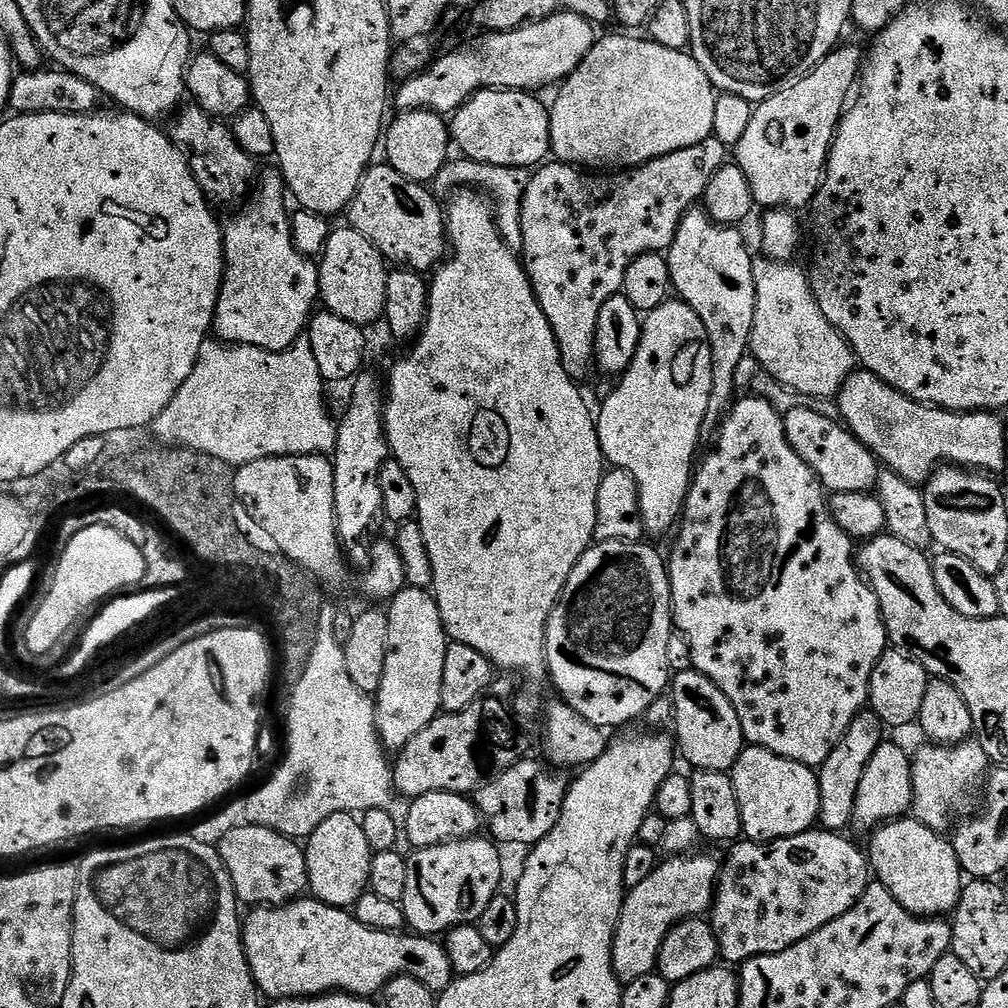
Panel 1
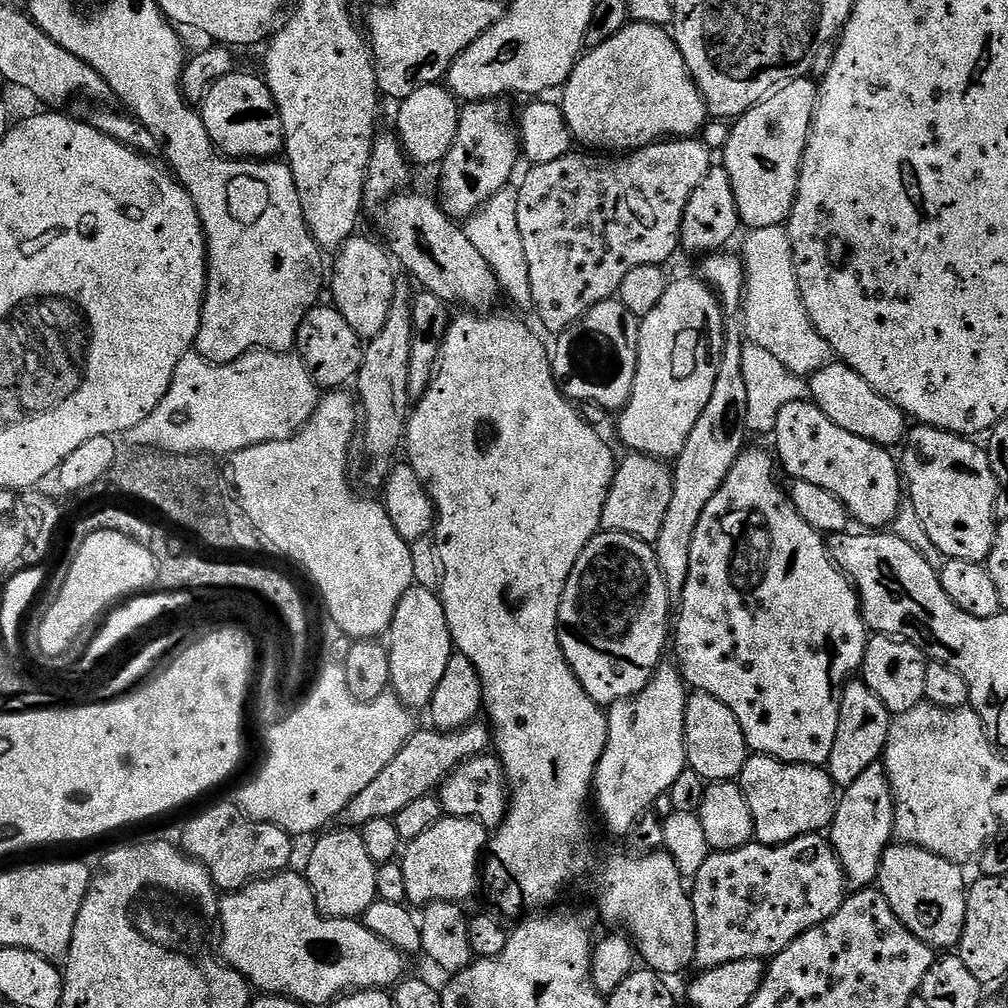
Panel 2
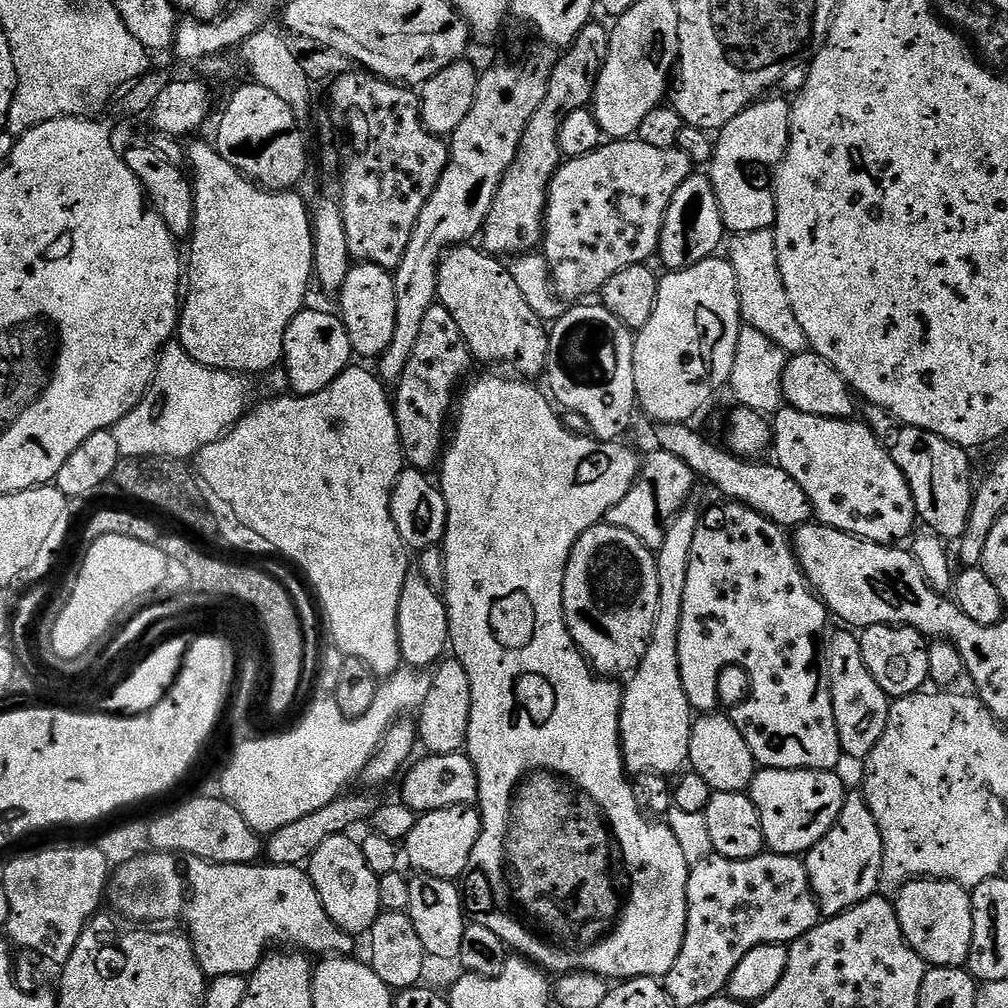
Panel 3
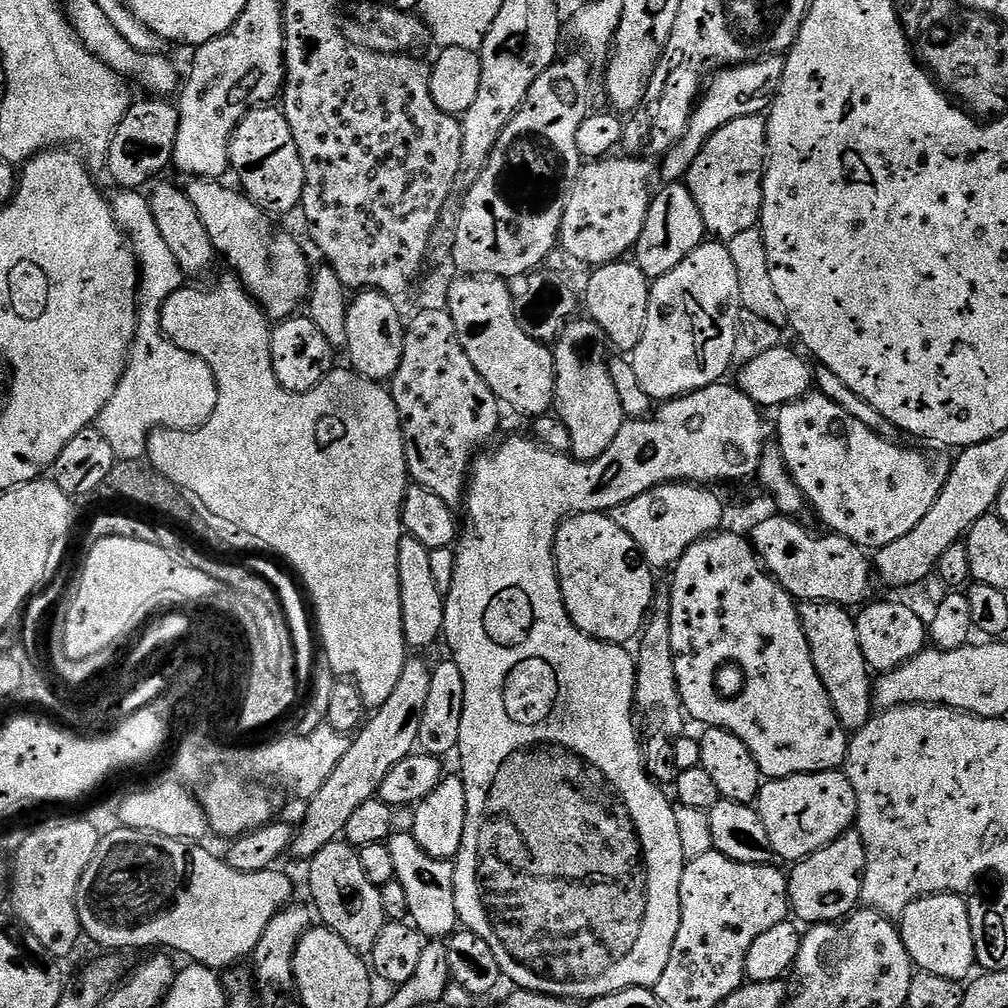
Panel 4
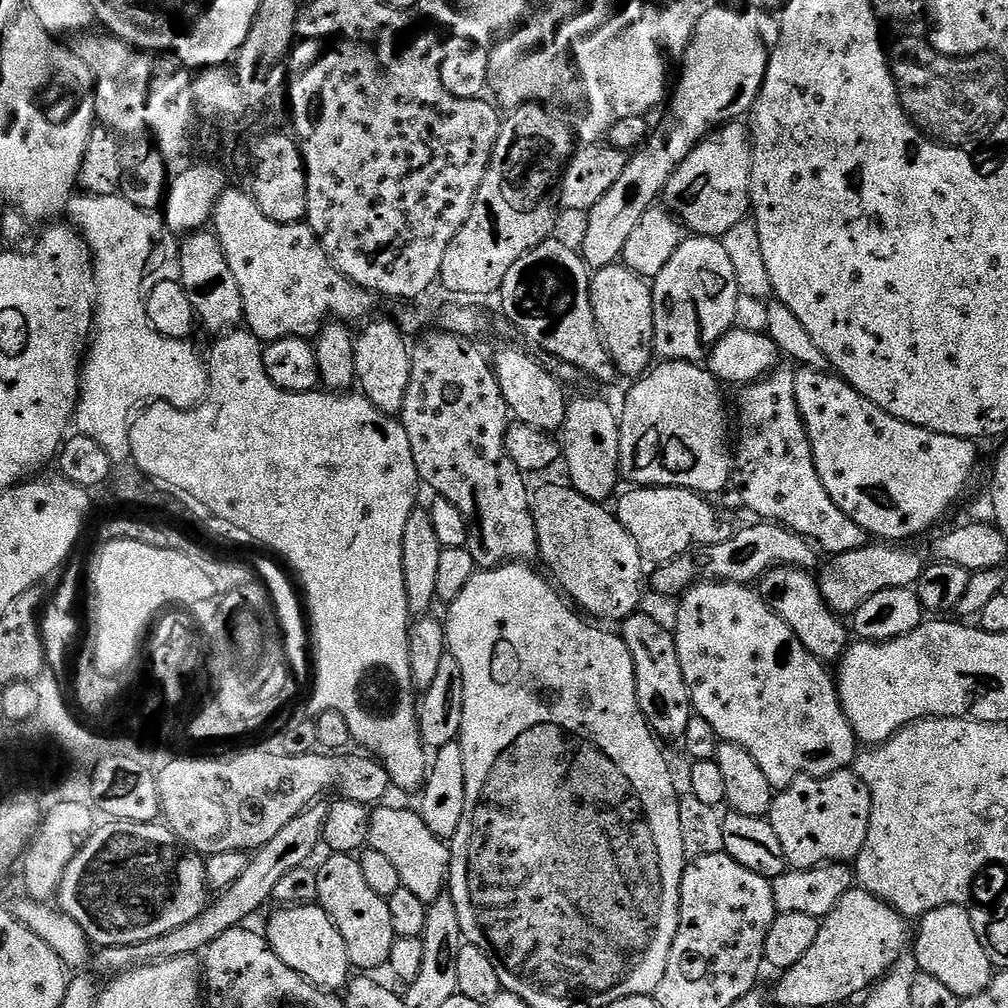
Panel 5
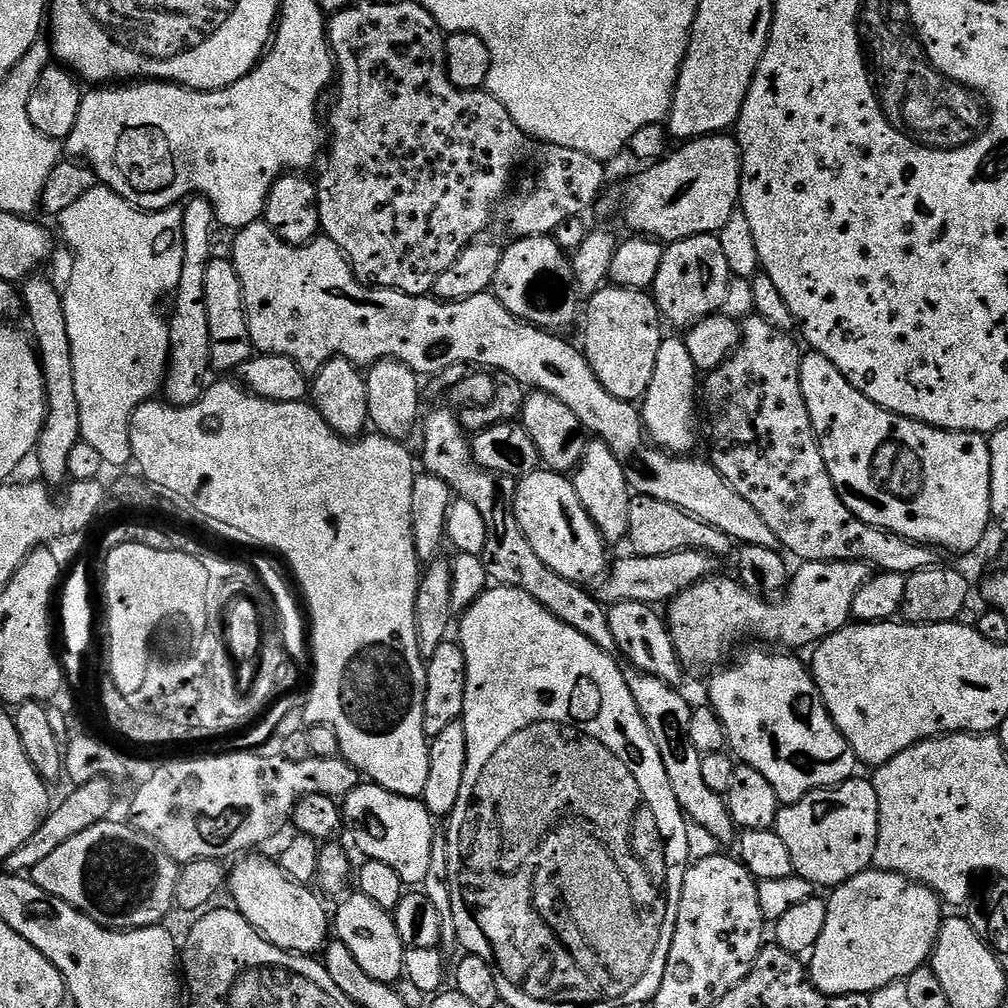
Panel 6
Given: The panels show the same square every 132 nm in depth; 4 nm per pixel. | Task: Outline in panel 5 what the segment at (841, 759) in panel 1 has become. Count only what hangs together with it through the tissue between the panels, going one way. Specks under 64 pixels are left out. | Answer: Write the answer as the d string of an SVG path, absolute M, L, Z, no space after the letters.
M771 568L765 576L760 577L758 591L762 599L766 602L766 606L770 610L774 610L774 614L778 614L778 618L782 618L782 622L786 622L786 626L790 626L790 630L794 630L798 642L802 642L802 646L806 646L806 650L810 655L818 658L821 664L832 666L839 661L840 657L850 647L850 639L848 640L848 636L850 637L850 628L837 613L829 608L820 593L817 577L812 575L813 573L811 571L801 568Z

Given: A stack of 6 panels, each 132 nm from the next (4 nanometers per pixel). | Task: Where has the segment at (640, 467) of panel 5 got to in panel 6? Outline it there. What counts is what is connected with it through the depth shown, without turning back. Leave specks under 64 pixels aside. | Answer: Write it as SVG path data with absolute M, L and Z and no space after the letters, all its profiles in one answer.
M665 335L658 346L658 362L654 366L654 378L650 378L650 386L642 401L642 419L646 435L655 447L667 450L672 454L688 454L696 444L696 428L692 419L698 416L698 369L694 366L694 358L690 358L690 350L686 350L683 339L679 335Z

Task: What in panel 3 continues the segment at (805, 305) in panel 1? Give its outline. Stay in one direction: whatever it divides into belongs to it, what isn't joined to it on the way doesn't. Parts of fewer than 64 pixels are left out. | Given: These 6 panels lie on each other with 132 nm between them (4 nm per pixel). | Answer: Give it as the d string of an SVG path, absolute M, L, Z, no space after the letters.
M767 228L735 233L727 241L726 258L734 270L741 321L747 327L766 334L766 338L770 338L770 342L777 344L785 354L805 351L808 339L806 334L802 334L802 326L798 326L798 318L794 318L794 310L790 310L790 298L786 298L786 286L778 270L775 231Z

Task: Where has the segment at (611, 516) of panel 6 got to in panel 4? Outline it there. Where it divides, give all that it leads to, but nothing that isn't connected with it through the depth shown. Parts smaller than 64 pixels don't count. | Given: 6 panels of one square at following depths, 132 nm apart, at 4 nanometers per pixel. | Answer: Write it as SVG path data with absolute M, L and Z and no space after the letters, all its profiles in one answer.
M587 318L569 320L568 325L561 330L554 341L556 357L556 403L554 408L558 417L570 430L570 442L572 443L570 452L578 460L597 460L610 446L610 442L618 438L618 430L622 430L626 419L622 410L622 402L618 402L618 390L614 390L614 378L606 363L609 359L608 352L610 353L610 345L604 336L604 331L594 321Z

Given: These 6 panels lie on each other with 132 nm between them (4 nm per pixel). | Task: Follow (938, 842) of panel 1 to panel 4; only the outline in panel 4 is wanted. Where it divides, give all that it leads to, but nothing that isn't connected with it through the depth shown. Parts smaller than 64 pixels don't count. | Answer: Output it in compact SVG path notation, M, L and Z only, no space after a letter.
M943 892L924 896L906 906L904 915L899 917L898 927L912 963L919 971L957 982L967 981L973 975L972 968L977 967L974 930L970 930L968 900L963 895Z

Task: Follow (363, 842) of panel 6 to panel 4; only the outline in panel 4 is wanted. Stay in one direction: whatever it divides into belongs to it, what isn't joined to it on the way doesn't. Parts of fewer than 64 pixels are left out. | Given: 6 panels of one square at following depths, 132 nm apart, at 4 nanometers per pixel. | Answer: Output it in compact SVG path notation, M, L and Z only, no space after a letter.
M404 830L404 832L393 831L386 843L390 850L390 858L394 862L395 879L402 882L402 890L406 890L406 906L411 923L415 924L416 928L426 938L447 938L451 936L458 928L456 903L454 902L455 863L451 860L439 860L430 854L426 854L426 850L422 850L422 846L418 846L418 842L413 838L411 831L408 830Z

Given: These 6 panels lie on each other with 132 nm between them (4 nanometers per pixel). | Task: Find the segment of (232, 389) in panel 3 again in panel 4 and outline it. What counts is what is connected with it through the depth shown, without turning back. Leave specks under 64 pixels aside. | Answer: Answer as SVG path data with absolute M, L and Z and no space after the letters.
M124 190L119 194L113 195L110 203L138 263L136 337L118 390L114 390L94 426L110 442L110 450L114 450L117 460L144 460L148 437L157 428L177 428L183 432L201 428L210 414L214 414L214 406L218 406L218 386L203 356L182 350L162 330L162 306L170 294L185 287L186 273L158 230L151 199L140 190Z

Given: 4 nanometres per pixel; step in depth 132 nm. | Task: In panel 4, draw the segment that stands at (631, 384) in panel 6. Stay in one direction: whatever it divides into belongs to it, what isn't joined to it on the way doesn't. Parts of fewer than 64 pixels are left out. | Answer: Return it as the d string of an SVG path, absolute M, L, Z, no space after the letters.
M617 262L601 264L591 269L592 277L588 280L584 292L582 288L582 304L588 307L587 319L594 321L604 331L609 345L616 348L617 353L631 354L642 342L642 330L646 330L646 318L650 306L648 289L650 281L646 274L634 262Z

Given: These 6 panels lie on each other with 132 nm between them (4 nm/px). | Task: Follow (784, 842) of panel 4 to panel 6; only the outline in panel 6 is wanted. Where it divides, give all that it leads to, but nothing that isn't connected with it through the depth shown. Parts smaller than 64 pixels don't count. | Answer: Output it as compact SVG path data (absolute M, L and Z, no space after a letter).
M860 779L843 780L833 788L819 788L817 792L806 794L798 802L783 805L776 816L774 831L778 838L782 838L782 842L786 842L786 850L790 850L793 873L806 878L813 886L820 887L821 884L825 890L831 890L872 864L874 846L878 842L878 794L874 794L871 779Z

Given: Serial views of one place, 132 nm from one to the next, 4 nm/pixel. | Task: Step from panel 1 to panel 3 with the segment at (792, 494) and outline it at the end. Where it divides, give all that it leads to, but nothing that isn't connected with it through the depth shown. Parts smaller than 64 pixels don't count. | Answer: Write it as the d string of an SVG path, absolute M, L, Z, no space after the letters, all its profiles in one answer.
M720 502L717 508L712 508L701 515L700 525L694 534L694 547L690 550L690 570L686 570L686 594L682 594L682 618L678 630L678 666L682 678L682 690L686 690L686 698L690 706L697 713L712 714L717 711L716 703L720 700L720 679L728 667L741 668L748 679L748 697L740 700L730 709L730 715L734 726L746 738L746 746L754 754L757 765L765 768L805 768L811 772L831 772L839 769L842 753L840 751L840 739L838 738L838 726L834 722L834 706L832 705L832 691L828 685L828 677L822 667L822 645L826 640L824 627L830 621L830 613L808 586L808 580L804 577L796 553L792 551L792 542L789 533L767 520L762 514L750 510L744 504L735 502Z

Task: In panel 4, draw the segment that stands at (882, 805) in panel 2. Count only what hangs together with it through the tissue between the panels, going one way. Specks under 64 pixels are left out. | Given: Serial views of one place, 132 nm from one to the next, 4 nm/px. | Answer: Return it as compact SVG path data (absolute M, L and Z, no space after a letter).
M849 830L842 833L834 843L827 844L804 860L795 861L791 868L787 873L788 903L791 915L797 921L805 920L808 926L830 924L843 921L857 911L866 870L866 846L859 832Z

